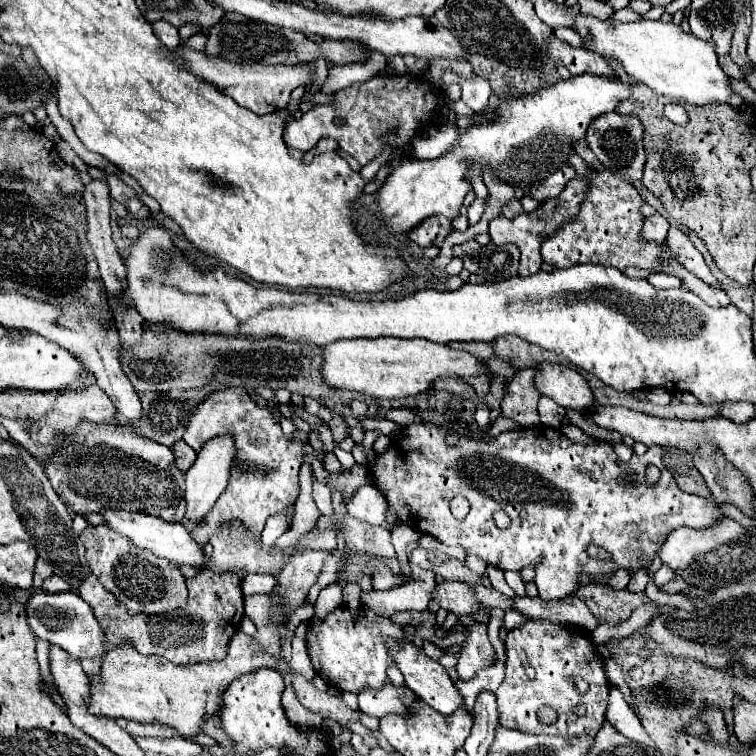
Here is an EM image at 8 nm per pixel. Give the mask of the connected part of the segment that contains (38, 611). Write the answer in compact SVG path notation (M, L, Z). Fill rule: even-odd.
M35 589L23 609L27 613L27 621L33 633L49 641L51 645L65 649L71 657L85 659L85 657L97 657L105 653L103 651L103 631L93 615L93 609L77 593L71 593L71 591L45 593L41 589Z

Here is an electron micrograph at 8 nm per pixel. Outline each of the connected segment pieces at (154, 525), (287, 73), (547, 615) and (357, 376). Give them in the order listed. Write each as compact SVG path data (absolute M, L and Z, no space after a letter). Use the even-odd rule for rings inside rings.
M105 509L99 511L105 527L129 537L133 541L133 545L147 549L151 553L157 553L157 557L165 557L171 563L179 563L179 565L195 565L195 567L203 567L209 557L205 557L203 547L195 543L195 539L187 533L187 529L181 523L169 523L169 521L161 521L159 517L153 515L145 515L145 513L131 513L131 511L115 511L115 509Z
M177 47L177 53L189 61L191 71L197 73L199 79L213 83L219 91L223 91L225 95L229 95L241 107L247 107L255 115L267 115L267 113L273 113L277 109L283 109L295 87L311 85L317 79L315 77L315 71L317 71L315 61L305 63L305 65L295 65L295 67L287 67L287 65L263 67L259 63L257 65L231 65L227 61L221 61L219 57L207 59L203 51L189 51L189 49L183 49L183 47Z
M575 595L557 601L543 601L541 597L515 597L513 609L533 621L575 623L587 631L593 631L599 625L597 617L593 617L593 613L589 613L589 607Z
M377 337L333 341L321 347L321 359L323 363L319 373L331 389L355 391L373 399L397 399L423 393L437 377L467 377L477 373L491 377L485 369L485 361L465 351L453 351L449 345L439 345L427 339Z

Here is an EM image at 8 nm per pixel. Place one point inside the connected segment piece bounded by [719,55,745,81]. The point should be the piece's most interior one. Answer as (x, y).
(729, 67)

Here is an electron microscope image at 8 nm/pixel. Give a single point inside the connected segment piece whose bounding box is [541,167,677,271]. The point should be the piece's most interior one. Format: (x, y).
(607, 230)

